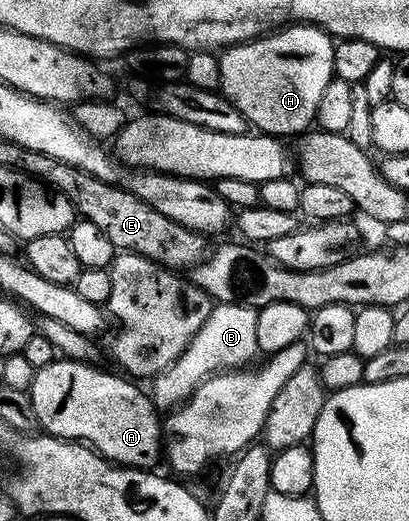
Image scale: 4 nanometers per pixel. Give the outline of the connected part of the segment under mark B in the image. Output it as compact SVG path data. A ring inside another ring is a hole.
M241 302L215 305L214 311L204 320L200 332L192 336L188 348L184 348L181 356L167 370L160 372L152 379L152 401L155 407L177 407L190 397L190 393L198 387L205 378L214 374L233 372L245 367L253 354L259 353L256 344L256 320L258 310L252 306L244 306Z

